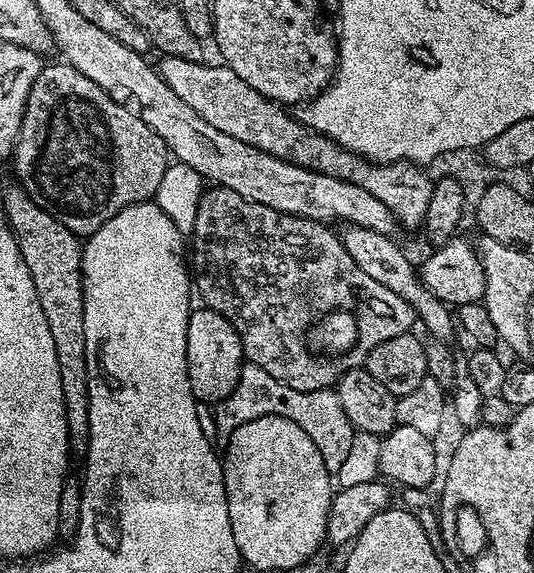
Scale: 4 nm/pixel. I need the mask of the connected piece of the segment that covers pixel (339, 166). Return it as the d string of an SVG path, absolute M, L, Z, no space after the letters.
M163 55L160 60L160 63L157 63L157 70L165 81L165 85L169 85L169 89L173 89L173 93L177 93L177 97L181 97L181 101L185 101L185 105L189 105L189 109L201 113L201 117L205 117L205 121L209 121L209 125L213 125L213 129L221 129L221 133L229 133L229 137L233 137L237 141L245 141L265 153L276 155L278 159L286 159L296 163L298 167L309 167L312 171L321 172L322 175L332 175L353 185L359 185L361 189L373 193L373 197L377 197L377 201L381 201L381 205L385 205L385 209L394 213L396 220L402 226L404 223L407 227L417 226L418 228L424 222L426 210L429 209L433 179L423 172L426 170L422 166L410 161L376 165L353 154L352 151L346 151L339 144L334 143L332 139L316 135L311 128L300 125L296 120L295 124L283 112L286 110L280 104L257 93L257 89L245 85L245 81L241 81L241 77L237 77L237 73L233 73L233 69L229 69L226 65L210 67L210 62L207 61L190 63L187 59L172 55Z

